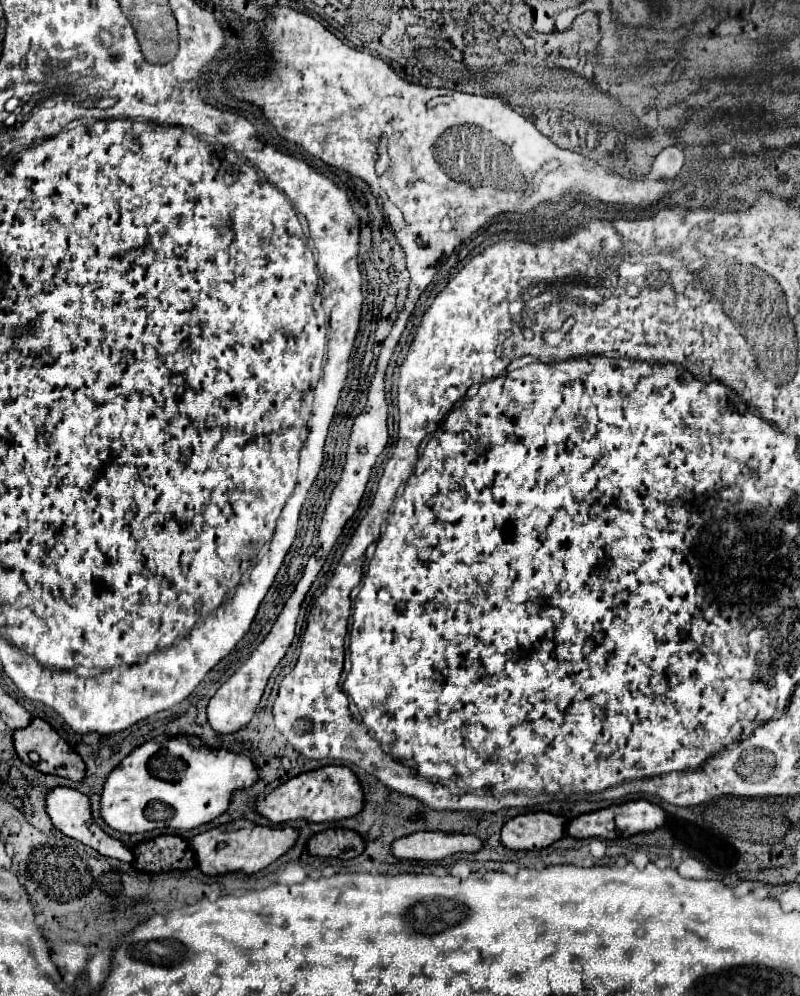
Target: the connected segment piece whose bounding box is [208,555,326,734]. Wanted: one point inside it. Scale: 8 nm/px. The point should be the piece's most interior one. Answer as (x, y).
(232, 707)

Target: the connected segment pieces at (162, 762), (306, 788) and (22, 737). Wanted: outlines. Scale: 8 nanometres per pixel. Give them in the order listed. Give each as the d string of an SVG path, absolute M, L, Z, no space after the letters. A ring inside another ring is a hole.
M158 736L148 740L146 744L132 750L112 772L110 778L104 782L100 812L104 822L118 832L136 834L136 832L150 832L158 828L178 828L178 830L192 830L200 824L206 824L220 816L230 802L234 790L252 786L258 780L254 764L240 754L206 748L196 736Z
M324 766L320 770L304 772L288 782L280 784L266 796L258 798L254 810L274 824L284 824L290 820L306 820L306 822L334 822L342 818L350 818L362 810L364 796L362 788L346 766Z
M32 718L26 728L14 730L14 746L22 762L44 774L58 774L74 782L84 778L82 758L42 718ZM30 752L36 752L40 762L32 762Z

